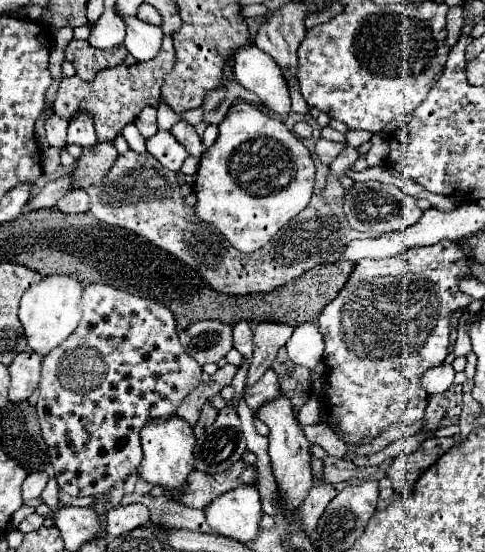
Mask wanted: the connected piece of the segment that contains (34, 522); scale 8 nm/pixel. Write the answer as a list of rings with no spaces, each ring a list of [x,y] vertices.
[[[31,513],[31,515],[19,525],[19,531],[21,531],[21,533],[37,531],[37,529],[43,525],[43,521],[45,521],[45,517],[41,517],[41,515],[37,515],[37,513]]]

